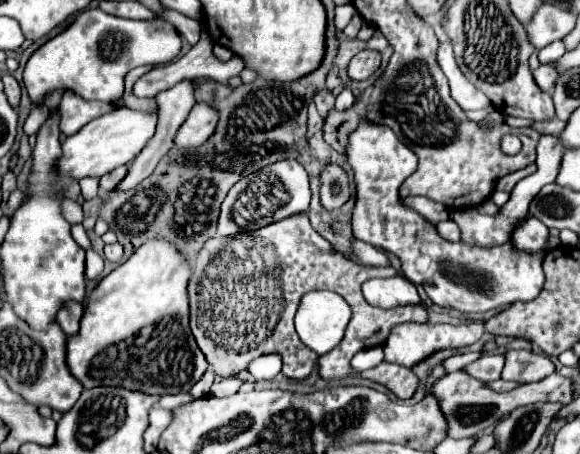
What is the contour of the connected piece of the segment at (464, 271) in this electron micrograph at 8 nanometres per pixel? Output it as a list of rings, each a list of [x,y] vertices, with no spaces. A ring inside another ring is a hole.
[[[360,123],[350,137],[346,157],[354,169],[358,187],[358,201],[352,217],[354,235],[374,247],[394,253],[402,261],[404,275],[412,283],[422,285],[426,295],[436,305],[470,313],[506,307],[516,301],[526,303],[538,297],[544,285],[544,251],[526,253],[516,249],[510,241],[494,247],[452,243],[440,237],[434,223],[418,211],[402,205],[400,182],[414,172],[418,161],[416,155],[402,145],[390,129]]]

